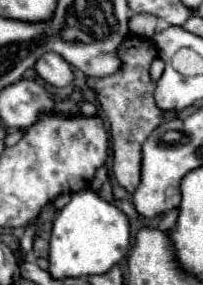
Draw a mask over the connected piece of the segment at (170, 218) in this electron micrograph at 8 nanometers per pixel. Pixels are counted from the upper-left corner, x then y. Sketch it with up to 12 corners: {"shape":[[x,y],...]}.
{"shape":[[171,209],[163,215],[159,229],[173,229],[179,217],[179,209]]}

